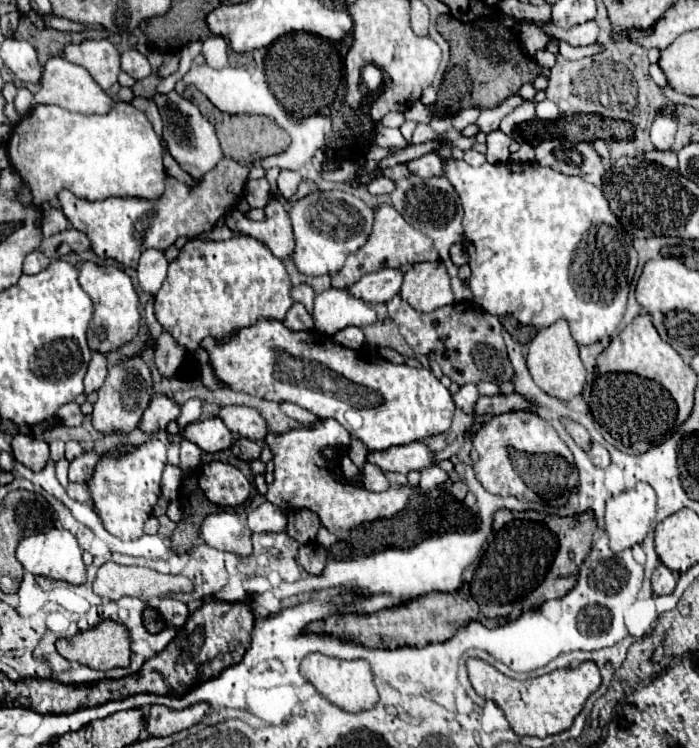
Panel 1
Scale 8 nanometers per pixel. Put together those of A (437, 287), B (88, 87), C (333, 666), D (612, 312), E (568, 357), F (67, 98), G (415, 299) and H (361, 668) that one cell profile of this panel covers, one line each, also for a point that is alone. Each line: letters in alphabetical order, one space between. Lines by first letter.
A G
B F
C H
D
E

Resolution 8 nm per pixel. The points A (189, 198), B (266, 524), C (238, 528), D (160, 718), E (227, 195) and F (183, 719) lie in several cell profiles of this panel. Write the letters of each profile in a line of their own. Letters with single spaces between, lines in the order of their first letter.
A E
B
C
D F

